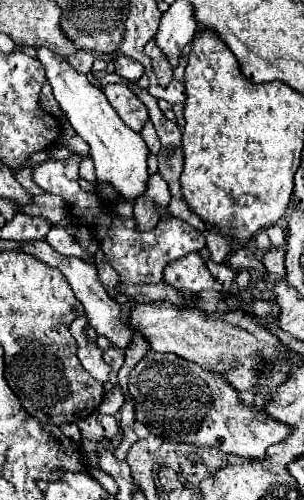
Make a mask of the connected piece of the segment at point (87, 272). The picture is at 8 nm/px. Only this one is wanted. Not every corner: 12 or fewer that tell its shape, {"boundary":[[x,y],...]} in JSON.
{"boundary":[[44,240],[22,244],[64,274],[100,336],[126,352],[134,334],[100,284],[96,266]]}

